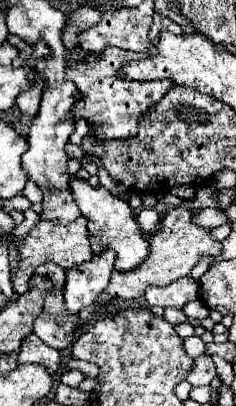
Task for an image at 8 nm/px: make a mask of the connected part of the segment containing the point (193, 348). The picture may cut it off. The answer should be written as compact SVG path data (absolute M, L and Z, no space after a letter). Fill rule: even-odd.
M193 335L193 337L183 339L183 349L187 349L187 353L195 359L195 357L199 357L199 355L205 353L205 343L197 335Z

